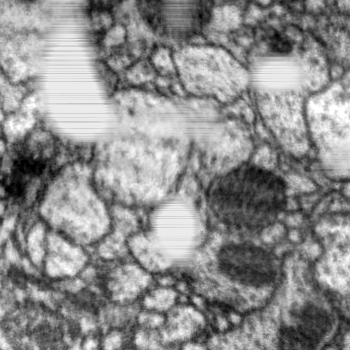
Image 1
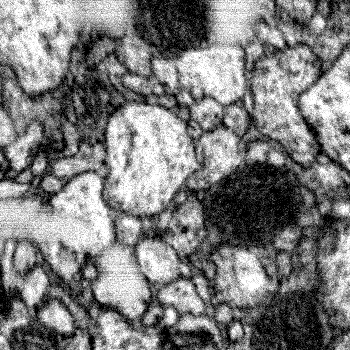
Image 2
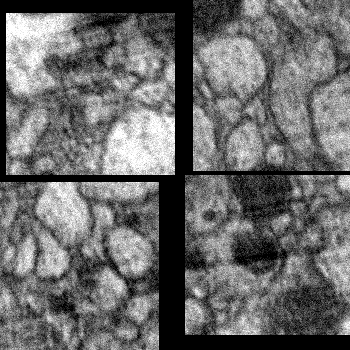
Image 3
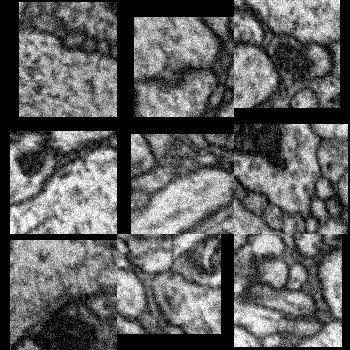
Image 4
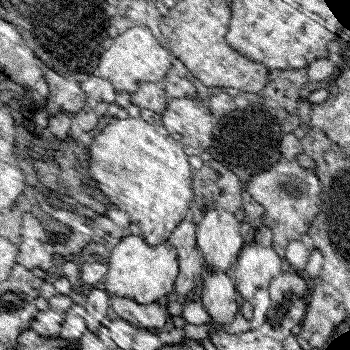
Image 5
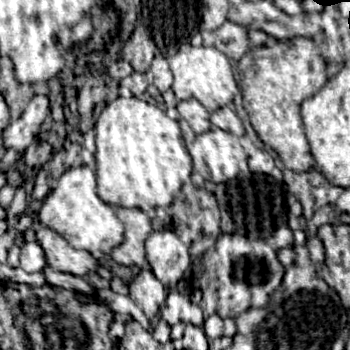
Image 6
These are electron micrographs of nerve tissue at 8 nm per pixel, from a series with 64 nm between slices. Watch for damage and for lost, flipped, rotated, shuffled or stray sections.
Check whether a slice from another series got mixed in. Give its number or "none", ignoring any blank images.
4

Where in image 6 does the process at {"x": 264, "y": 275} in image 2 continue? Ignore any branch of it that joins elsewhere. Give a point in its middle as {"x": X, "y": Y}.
{"x": 233, "y": 276}

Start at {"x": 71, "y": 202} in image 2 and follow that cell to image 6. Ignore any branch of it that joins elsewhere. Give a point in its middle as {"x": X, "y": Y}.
{"x": 72, "y": 210}

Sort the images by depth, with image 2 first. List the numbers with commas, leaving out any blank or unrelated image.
2, 5, 6, 3, 1

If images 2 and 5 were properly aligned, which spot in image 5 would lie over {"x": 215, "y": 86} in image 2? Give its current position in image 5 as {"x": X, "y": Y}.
{"x": 141, "y": 69}

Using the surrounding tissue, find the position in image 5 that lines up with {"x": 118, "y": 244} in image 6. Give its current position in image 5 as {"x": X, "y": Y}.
{"x": 174, "y": 272}

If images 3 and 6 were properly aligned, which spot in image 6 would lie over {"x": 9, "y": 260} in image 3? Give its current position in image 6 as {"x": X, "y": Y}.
{"x": 15, "y": 257}

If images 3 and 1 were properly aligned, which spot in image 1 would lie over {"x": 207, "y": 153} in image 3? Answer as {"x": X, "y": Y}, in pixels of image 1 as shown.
{"x": 181, "y": 152}

